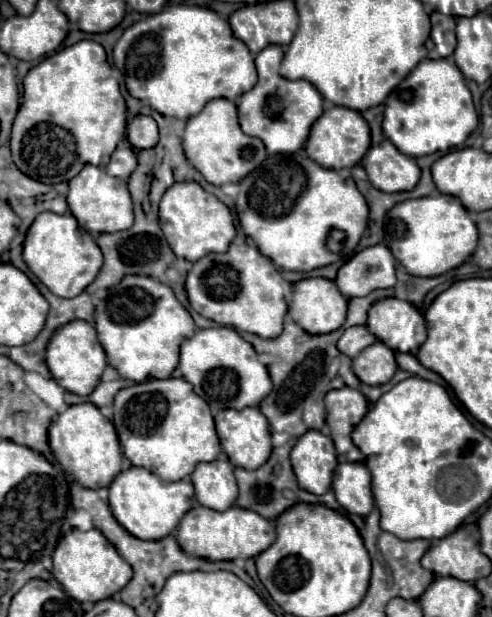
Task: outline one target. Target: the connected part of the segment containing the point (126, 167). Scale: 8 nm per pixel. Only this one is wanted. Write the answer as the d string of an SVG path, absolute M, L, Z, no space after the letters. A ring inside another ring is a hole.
M117 148L107 164L107 174L109 176L117 176L121 180L127 180L129 174L133 172L133 168L137 166L137 158L135 158L135 152L131 148Z

